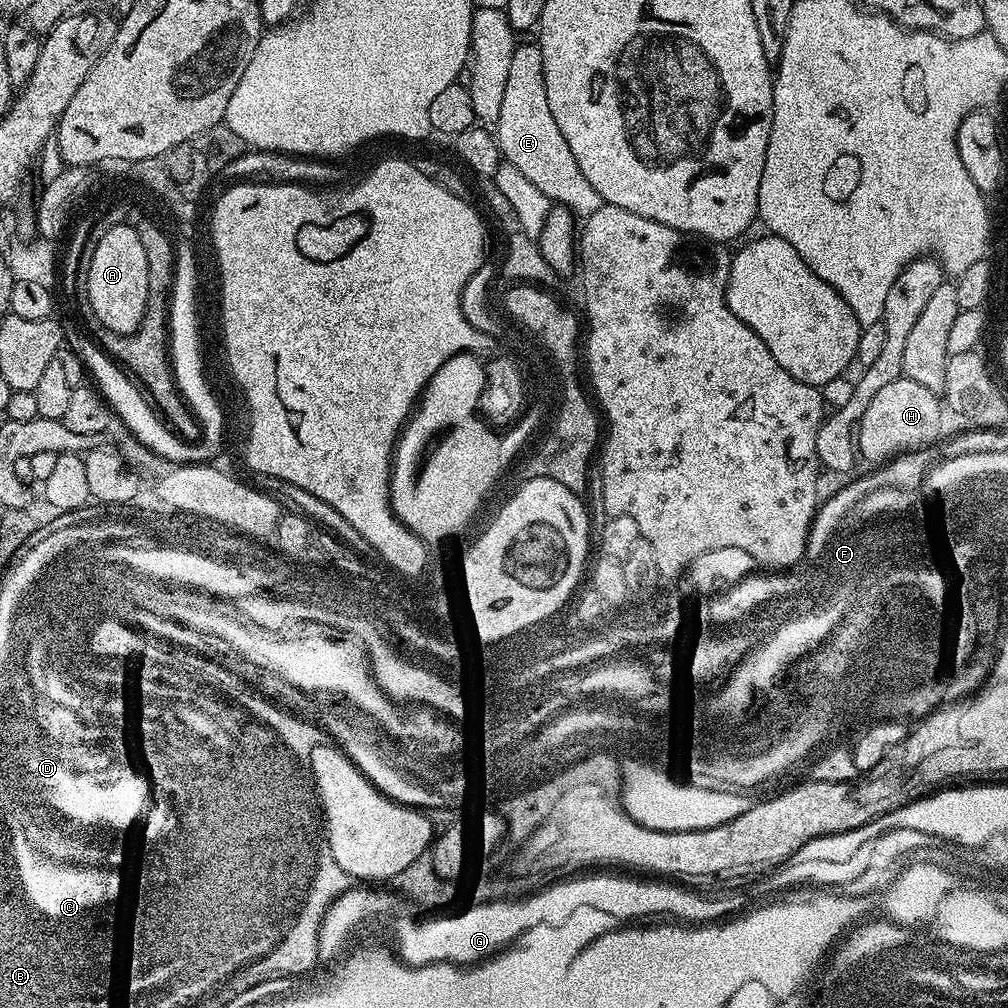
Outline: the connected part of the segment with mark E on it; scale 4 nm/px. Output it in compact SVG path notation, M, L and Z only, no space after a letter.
M521 43L515 47L512 60L510 60L499 120L494 125L494 135L499 142L501 157L507 163L517 167L553 203L571 209L573 215L580 218L586 218L603 204L601 195L582 174L578 162L574 161L574 154L571 153L570 146L566 145L566 140L562 138L558 122L554 121L554 114L551 113L549 102L546 99L542 54L539 45L535 43L524 45Z

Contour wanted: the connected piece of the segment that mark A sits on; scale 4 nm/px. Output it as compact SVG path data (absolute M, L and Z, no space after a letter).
M122 223L116 224L112 229L107 230L101 242L95 247L89 264L89 298L90 306L98 316L98 322L102 322L106 330L123 336L129 336L138 330L148 305L148 263L146 250L142 247L142 238L135 227L128 230Z

